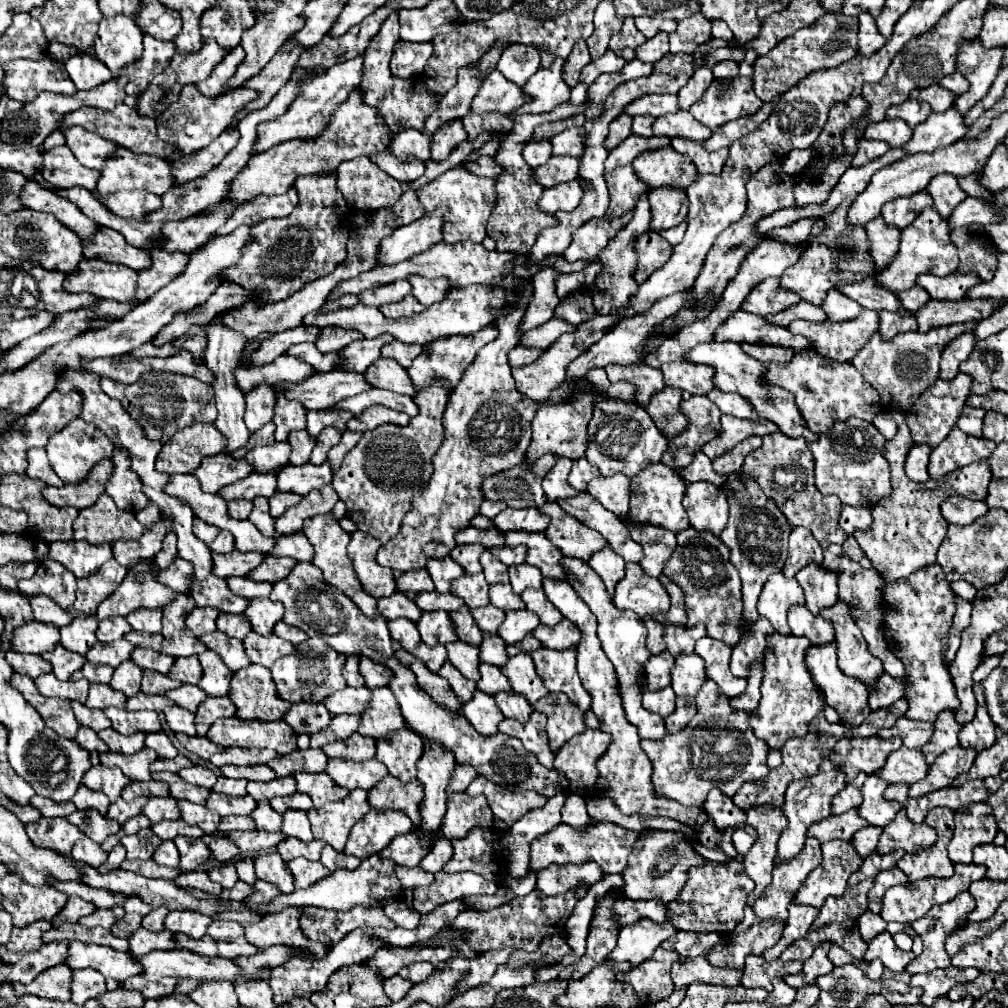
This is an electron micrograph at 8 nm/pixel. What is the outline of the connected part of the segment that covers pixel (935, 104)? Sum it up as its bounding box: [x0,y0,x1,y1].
[910,84,956,112]

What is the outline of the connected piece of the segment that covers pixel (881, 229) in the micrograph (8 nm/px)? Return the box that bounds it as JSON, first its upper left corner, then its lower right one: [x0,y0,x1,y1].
[866,216,900,270]

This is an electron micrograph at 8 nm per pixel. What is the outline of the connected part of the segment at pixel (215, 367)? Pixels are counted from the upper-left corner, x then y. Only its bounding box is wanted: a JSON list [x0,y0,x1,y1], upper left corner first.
[204,318,250,454]

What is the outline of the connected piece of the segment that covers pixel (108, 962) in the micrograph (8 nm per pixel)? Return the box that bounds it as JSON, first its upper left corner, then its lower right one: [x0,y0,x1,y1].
[66,942,140,982]

